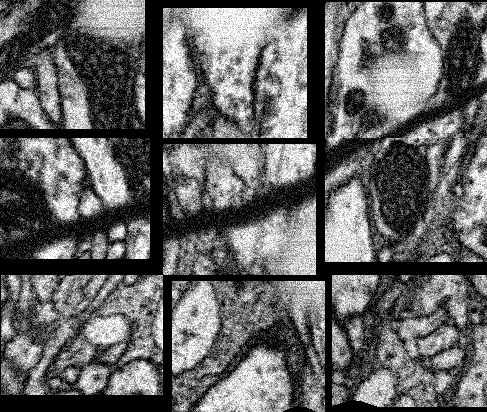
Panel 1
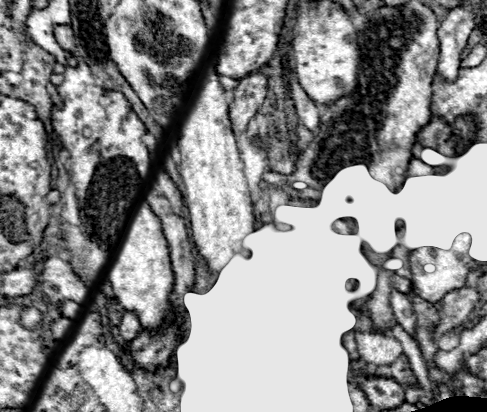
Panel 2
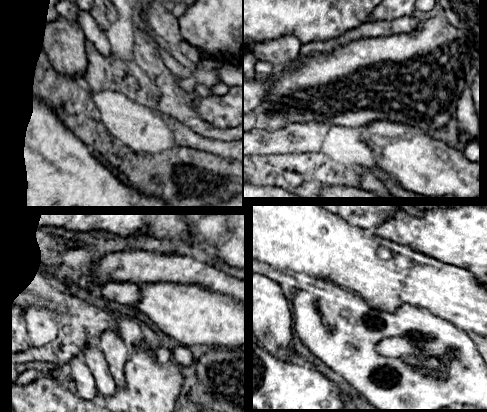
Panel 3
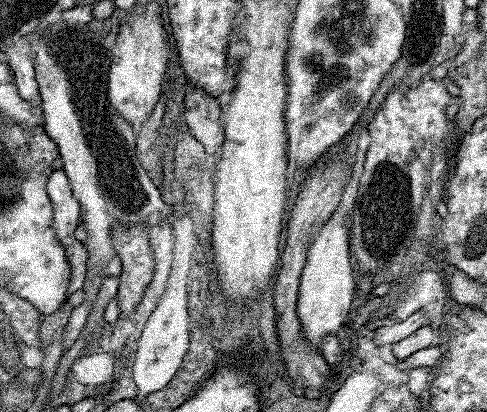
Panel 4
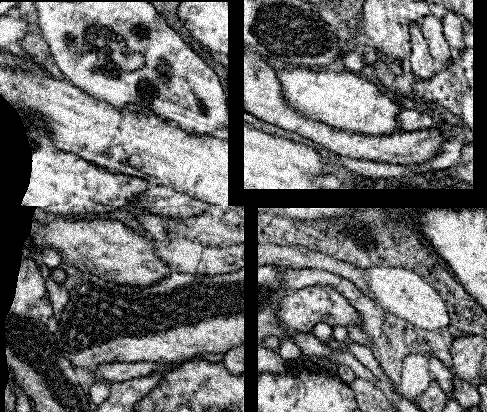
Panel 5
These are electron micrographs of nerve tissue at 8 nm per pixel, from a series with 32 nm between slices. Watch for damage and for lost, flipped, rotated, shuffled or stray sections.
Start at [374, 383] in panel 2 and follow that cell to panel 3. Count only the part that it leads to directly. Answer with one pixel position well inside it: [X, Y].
[68, 11]

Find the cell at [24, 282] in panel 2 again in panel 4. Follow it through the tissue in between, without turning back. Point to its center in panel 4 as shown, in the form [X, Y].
[467, 291]

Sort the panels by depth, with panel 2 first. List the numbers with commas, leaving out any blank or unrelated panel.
2, 4, 1, 5, 3

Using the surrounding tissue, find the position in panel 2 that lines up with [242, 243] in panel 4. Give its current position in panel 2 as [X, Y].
[224, 214]

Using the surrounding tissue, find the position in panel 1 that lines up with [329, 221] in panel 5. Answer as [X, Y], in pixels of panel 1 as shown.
[228, 238]

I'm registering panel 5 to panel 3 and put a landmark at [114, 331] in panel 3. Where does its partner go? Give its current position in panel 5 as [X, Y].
[420, 84]

